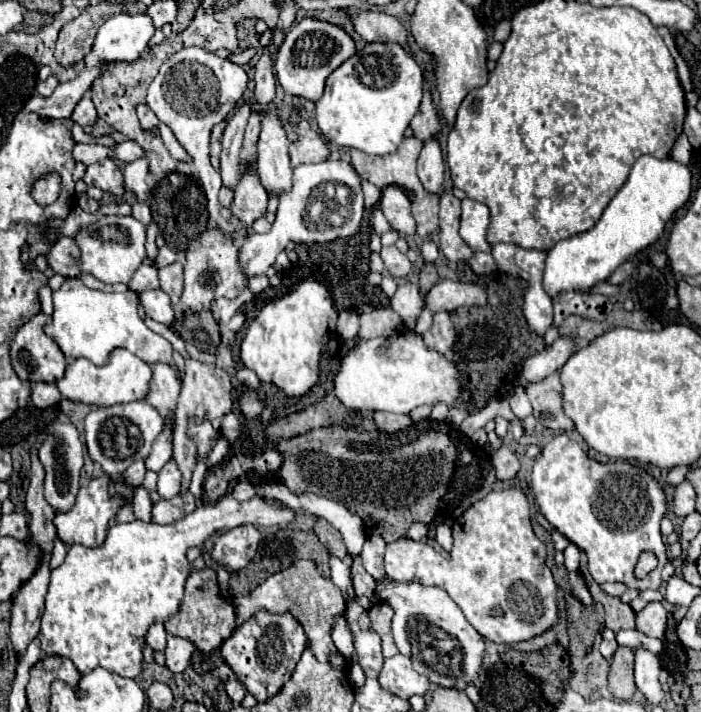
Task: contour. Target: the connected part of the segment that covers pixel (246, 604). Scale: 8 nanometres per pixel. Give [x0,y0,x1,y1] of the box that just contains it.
[231,559,347,667]

